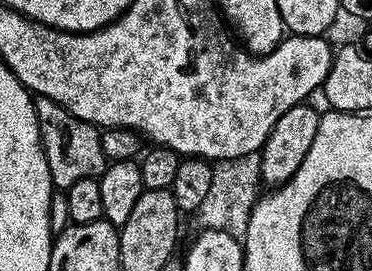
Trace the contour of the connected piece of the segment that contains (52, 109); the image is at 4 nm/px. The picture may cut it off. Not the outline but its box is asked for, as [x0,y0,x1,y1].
[35,97,106,191]

